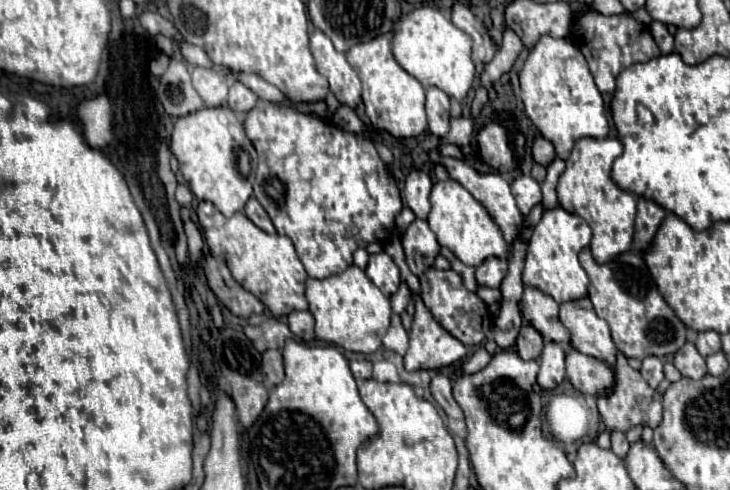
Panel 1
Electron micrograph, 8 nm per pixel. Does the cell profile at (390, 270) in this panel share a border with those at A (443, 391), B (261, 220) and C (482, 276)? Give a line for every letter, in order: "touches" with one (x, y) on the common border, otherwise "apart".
A: apart
B: apart
C: apart

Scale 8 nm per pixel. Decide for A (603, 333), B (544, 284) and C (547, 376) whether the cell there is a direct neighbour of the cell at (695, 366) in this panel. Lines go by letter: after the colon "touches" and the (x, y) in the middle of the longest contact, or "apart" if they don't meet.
A: apart
B: apart
C: apart

